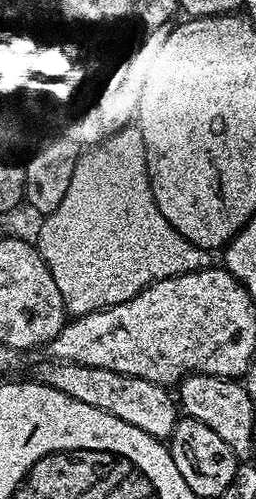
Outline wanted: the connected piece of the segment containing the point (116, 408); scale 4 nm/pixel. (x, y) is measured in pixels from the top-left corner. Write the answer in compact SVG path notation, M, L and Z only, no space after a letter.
M61 361L45 362L35 369L33 382L60 389L60 393L68 393L68 397L76 397L76 401L84 401L84 405L104 409L104 413L112 413L112 417L120 417L120 421L128 421L128 425L136 425L136 429L144 429L144 433L152 437L169 440L172 429L180 418L180 411L176 406L175 396L171 392L169 395L166 392L169 390L163 384L116 373L112 369L96 369Z

